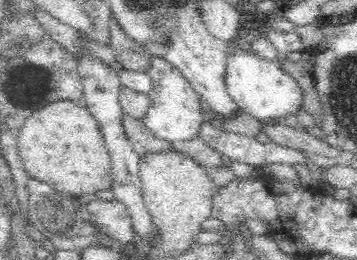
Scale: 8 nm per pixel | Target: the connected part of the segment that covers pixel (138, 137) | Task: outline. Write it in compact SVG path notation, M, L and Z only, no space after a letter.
M125 114L123 118L124 128L134 150L140 159L148 158L148 155L158 153L179 153L176 143L162 140L149 131L142 121L130 118Z

